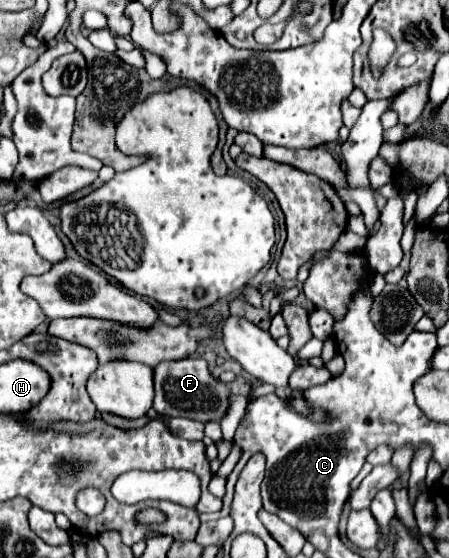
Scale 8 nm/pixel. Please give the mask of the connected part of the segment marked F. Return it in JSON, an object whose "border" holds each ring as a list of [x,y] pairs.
{"border":[[[186,357],[178,361],[162,361],[160,365],[154,367],[154,387],[156,387],[154,409],[160,415],[188,417],[200,423],[208,423],[220,421],[228,411],[230,389],[210,373],[208,363],[204,359]]]}

